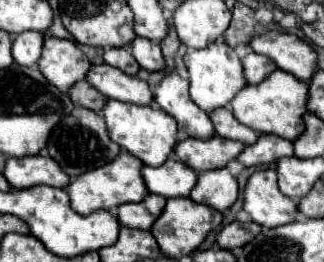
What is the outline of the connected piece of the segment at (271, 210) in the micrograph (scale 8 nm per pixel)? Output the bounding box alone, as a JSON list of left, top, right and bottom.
[244,171,296,227]

